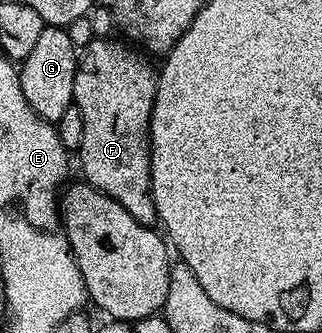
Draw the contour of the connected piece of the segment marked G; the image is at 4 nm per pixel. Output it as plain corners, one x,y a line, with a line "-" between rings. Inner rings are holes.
46,26
37,39
36,46
21,61
18,77
24,90
24,98
40,118
57,122
64,116
64,110
72,107
74,102
74,83
78,69
79,53
74,52
74,40
66,28

